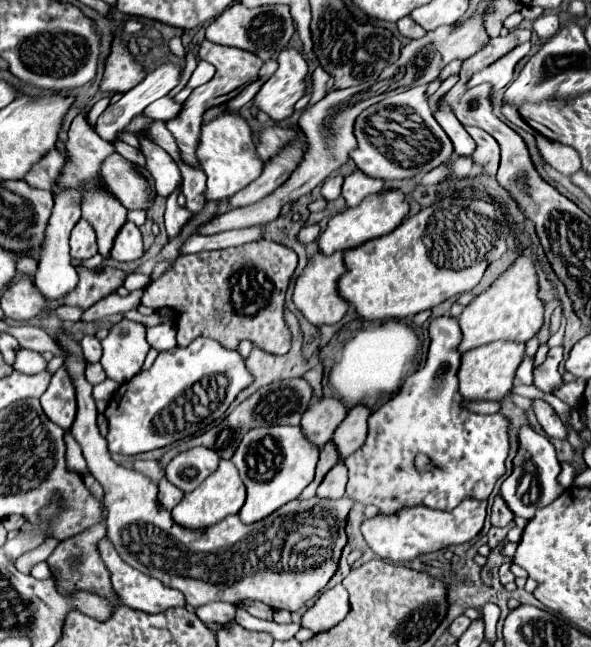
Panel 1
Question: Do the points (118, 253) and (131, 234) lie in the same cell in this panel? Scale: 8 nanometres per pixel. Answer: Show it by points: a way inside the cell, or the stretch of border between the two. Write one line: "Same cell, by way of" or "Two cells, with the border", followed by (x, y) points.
Same cell, by way of (127, 246)

